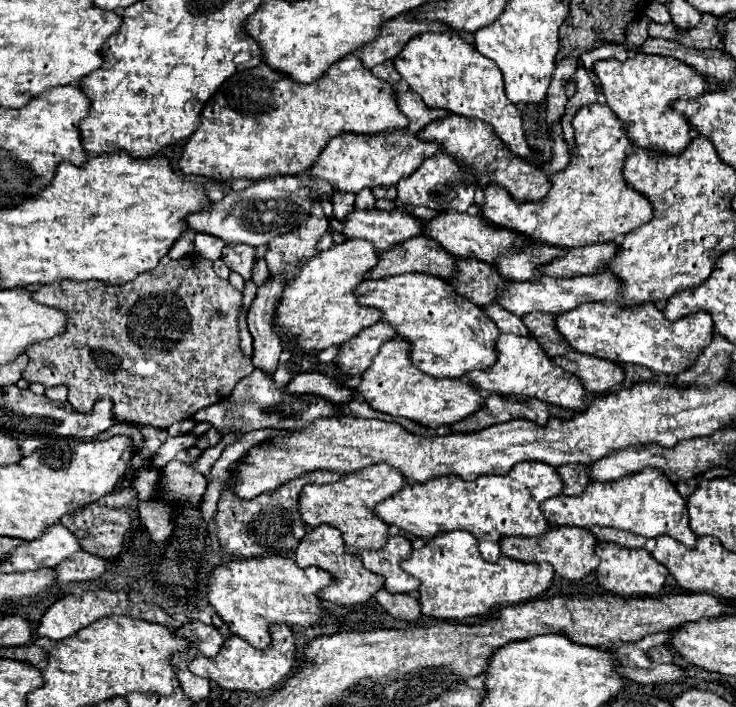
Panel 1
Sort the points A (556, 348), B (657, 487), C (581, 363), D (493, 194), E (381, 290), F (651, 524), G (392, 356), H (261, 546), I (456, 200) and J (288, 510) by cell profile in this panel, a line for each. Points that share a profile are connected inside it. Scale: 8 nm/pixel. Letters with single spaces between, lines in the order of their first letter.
A
B F
C
D
E
G
H J
I

